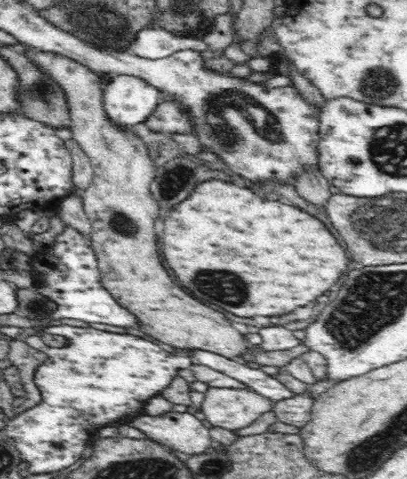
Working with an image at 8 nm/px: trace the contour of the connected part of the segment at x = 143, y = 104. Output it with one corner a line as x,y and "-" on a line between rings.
112,75
112,79
104,84
103,103
108,118
124,130
133,130
134,126
146,121
158,105
160,91
149,85
146,80
131,75

